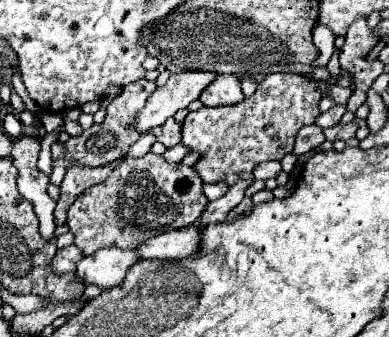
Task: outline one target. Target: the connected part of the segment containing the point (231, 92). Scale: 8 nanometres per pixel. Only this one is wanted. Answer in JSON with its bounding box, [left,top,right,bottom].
[200,74,244,106]

